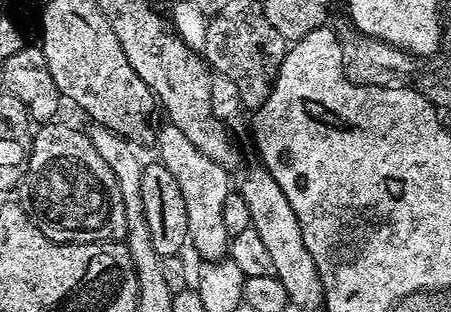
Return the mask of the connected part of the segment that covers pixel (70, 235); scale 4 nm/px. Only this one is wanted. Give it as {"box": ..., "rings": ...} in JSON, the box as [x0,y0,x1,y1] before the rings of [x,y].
{"box":[20,123,126,245],"rings":[[[46,123],[41,126],[42,129],[33,134],[32,144],[30,146],[30,160],[24,166],[24,176],[21,178],[22,198],[20,204],[22,210],[32,218],[36,227],[49,241],[56,241],[59,245],[93,245],[96,241],[122,241],[126,235],[126,224],[124,223],[124,198],[120,195],[120,183],[116,183],[116,175],[112,175],[112,167],[100,159],[100,154],[96,152],[96,147],[92,147],[89,136],[78,129],[73,129],[70,125],[58,125],[59,123]]]}

